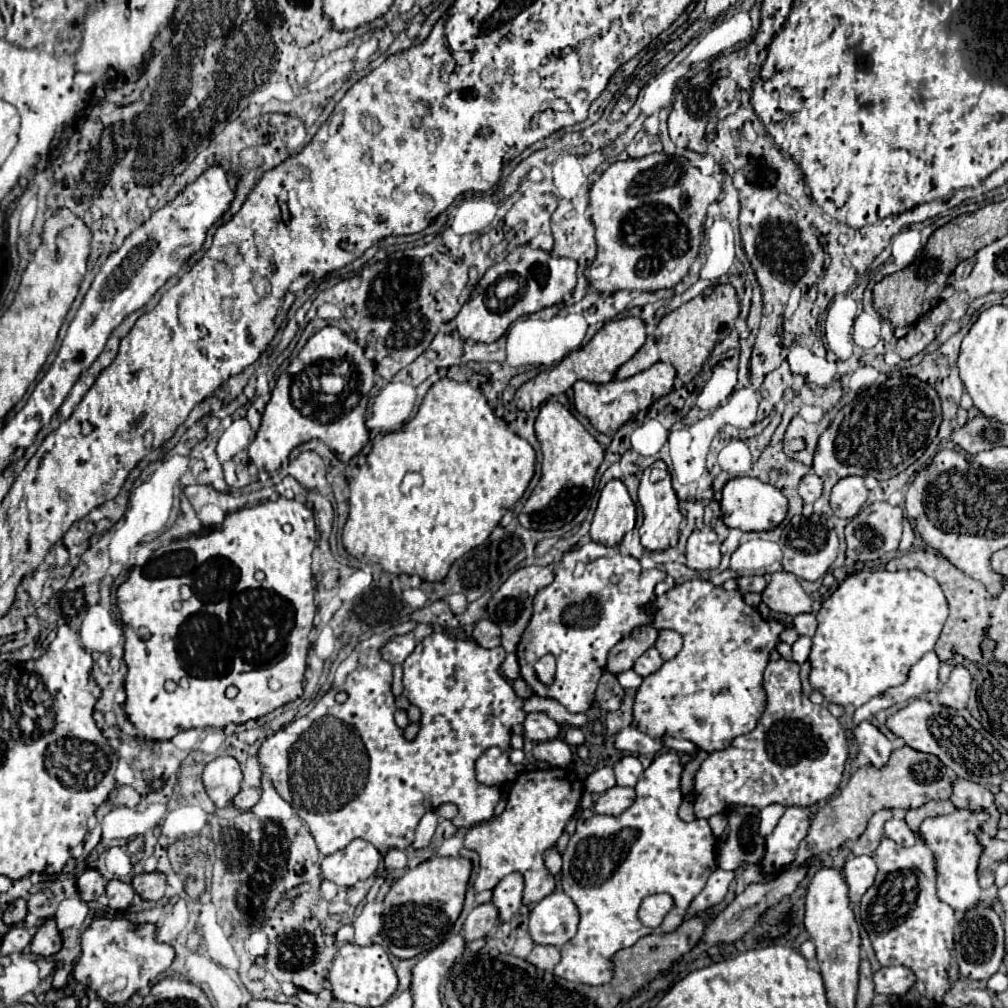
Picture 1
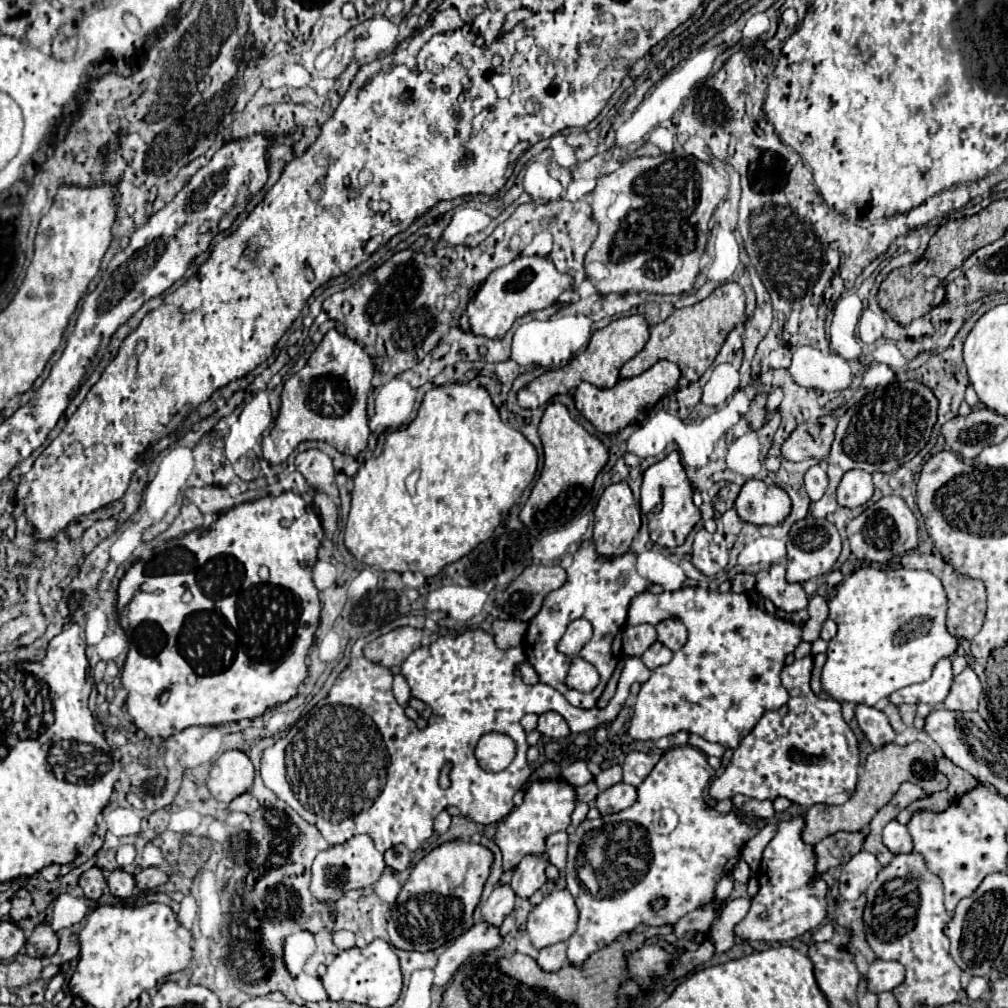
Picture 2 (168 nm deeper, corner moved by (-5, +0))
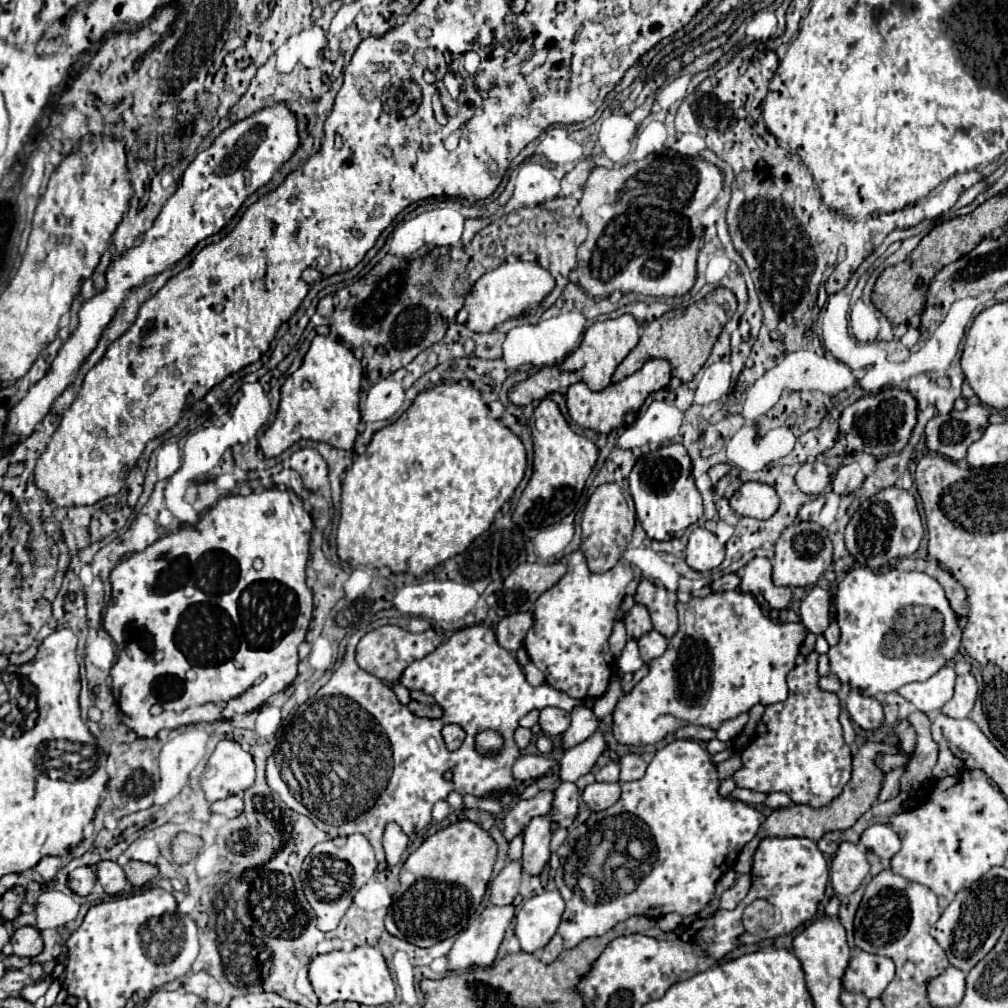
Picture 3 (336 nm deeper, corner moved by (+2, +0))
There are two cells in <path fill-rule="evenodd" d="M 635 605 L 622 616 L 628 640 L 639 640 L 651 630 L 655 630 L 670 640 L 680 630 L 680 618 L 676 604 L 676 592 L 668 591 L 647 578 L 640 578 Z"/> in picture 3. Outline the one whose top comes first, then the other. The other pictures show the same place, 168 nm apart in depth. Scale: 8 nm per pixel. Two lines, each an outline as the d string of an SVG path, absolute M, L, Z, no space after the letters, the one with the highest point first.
M642 577L636 590L635 603L647 608L653 630L661 633L665 639L673 638L680 630L676 592L668 591L665 587L658 586Z
M641 604L633 605L625 616L622 616L625 624L628 640L639 640L643 635L653 630L651 618L647 608Z

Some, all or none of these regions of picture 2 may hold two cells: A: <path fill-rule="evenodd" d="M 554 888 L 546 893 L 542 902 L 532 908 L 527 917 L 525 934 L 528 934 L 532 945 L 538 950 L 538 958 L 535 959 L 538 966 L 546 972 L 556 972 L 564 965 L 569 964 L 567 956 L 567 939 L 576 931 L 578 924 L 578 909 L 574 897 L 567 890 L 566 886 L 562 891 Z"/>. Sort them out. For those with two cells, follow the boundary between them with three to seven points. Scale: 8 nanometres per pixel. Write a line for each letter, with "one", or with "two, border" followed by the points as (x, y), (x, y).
A: two, border (566, 941), (561, 940), (550, 944), (539, 951)

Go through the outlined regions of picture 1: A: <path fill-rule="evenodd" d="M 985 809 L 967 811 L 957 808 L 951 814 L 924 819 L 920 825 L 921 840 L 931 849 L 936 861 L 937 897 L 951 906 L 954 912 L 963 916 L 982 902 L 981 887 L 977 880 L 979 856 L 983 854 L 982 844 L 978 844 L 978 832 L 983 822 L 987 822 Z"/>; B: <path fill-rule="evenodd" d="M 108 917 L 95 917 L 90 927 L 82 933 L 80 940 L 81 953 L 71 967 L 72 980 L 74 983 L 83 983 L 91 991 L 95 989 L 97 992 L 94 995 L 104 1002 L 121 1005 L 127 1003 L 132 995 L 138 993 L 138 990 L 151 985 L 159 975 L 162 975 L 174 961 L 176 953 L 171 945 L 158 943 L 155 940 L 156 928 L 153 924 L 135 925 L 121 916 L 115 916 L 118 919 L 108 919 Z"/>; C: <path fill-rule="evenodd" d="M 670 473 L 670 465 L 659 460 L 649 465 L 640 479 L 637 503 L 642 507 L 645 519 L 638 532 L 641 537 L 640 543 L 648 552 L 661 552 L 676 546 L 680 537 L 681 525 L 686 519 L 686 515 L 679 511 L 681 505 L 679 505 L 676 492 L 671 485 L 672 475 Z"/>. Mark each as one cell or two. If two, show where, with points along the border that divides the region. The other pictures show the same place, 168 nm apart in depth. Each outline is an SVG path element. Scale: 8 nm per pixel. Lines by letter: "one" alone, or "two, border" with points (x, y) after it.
A: one
B: one
C: one

